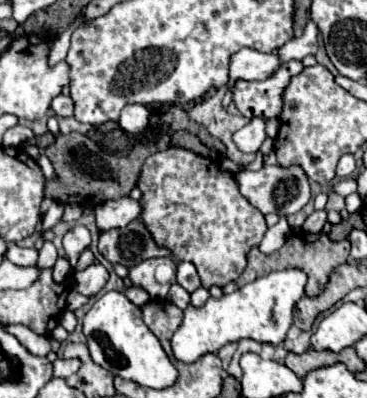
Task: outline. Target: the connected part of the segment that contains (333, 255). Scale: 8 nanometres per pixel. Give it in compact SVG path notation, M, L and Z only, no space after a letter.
M299 231L297 235L291 235L291 237L287 239L287 243L285 243L279 251L275 251L275 253L271 253L271 255L263 255L257 247L253 247L253 249L249 251L249 255L247 255L247 269L243 271L243 275L239 277L237 283L231 283L231 285L223 287L223 293L227 293L229 289L235 289L235 287L241 287L243 283L247 283L247 275L249 275L249 273L251 273L251 277L259 277L259 275L265 273L265 271L279 271L279 269L287 269L287 267L299 267L299 269L305 271L307 277L309 277L309 281L307 281L307 297L317 297L317 295L323 291L323 287L325 287L325 283L327 283L327 279L329 279L329 273L331 273L337 265L345 263L347 257L349 257L349 241L347 241L347 239L335 243L335 241L331 241L323 231L319 231L319 233Z

